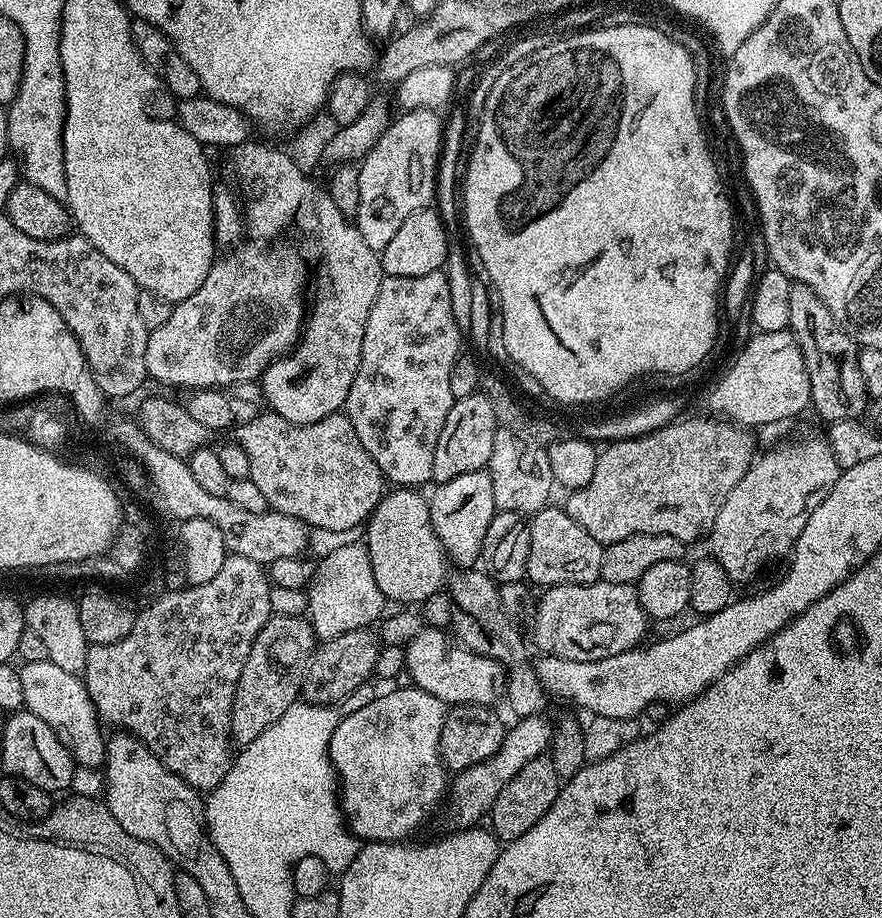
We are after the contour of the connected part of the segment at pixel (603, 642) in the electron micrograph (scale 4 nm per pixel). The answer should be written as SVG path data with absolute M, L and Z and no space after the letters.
M599 579L592 584L559 584L543 589L542 595L531 625L531 643L536 643L541 653L563 660L594 662L629 652L643 641L640 639L650 627L646 610L642 610L636 593L636 584L615 584Z

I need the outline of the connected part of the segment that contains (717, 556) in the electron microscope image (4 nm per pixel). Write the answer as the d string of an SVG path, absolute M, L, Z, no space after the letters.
M824 438L784 444L781 448L770 449L761 460L760 457L753 459L746 474L742 474L742 482L726 494L710 533L711 559L726 570L733 585L740 586L754 579L767 566L768 560L791 553L810 514L814 514L822 498L834 490L834 482L838 482L841 471L840 463Z

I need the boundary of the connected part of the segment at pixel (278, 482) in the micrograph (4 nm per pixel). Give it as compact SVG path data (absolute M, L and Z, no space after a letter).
M263 410L252 416L240 429L235 429L235 443L246 450L246 459L250 461L248 479L258 485L266 497L269 509L303 520L309 529L322 530L356 530L363 525L372 511L378 506L386 491L386 481L378 462L366 454L366 446L358 442L350 418L343 412L322 418L309 424L295 424L282 418L276 412Z

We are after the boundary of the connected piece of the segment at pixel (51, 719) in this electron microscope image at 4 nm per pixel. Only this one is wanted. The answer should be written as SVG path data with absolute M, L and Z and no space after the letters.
M47 659L42 662L21 663L19 665L22 678L22 694L24 708L33 712L68 748L73 761L84 768L99 769L104 763L106 751L106 732L102 721L96 714L96 707L86 690L83 679L75 672L61 670Z

